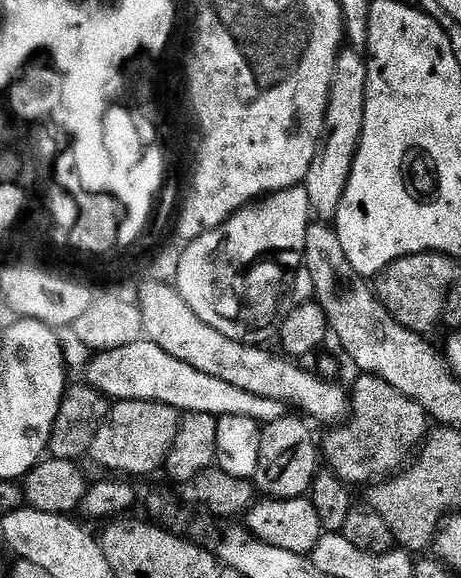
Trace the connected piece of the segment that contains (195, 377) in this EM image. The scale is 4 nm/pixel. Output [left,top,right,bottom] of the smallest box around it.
[85,340,289,424]

